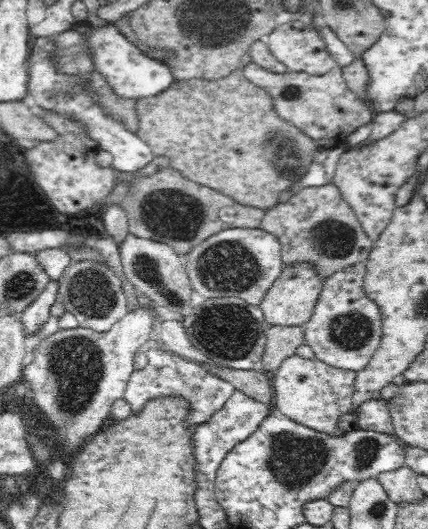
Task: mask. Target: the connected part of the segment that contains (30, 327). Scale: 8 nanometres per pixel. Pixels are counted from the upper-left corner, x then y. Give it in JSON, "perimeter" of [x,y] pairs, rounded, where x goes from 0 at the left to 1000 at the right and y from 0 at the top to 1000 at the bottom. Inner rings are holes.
{"perimeter":[[[117,527],[112,543],[47,594],[49,620],[54,633],[63,635],[65,648],[79,648],[84,643],[70,643],[70,637],[114,603],[119,580],[138,567],[143,543],[136,529]]]}

